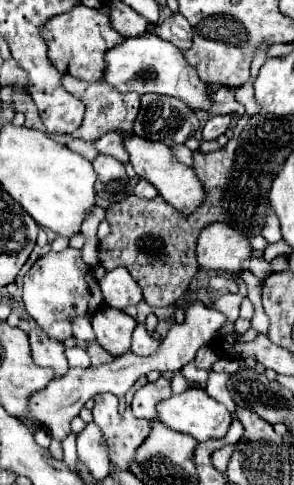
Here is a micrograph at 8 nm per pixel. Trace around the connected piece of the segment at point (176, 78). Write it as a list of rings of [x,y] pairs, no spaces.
[[[144,33],[138,37],[124,39],[120,45],[106,51],[104,63],[106,67],[102,79],[120,93],[128,91],[136,91],[140,95],[158,93],[176,97],[192,109],[206,111],[210,107],[210,95],[206,93],[206,83],[196,75],[196,71],[192,71],[192,67],[188,67],[186,59],[182,57],[182,51],[154,33]]]

